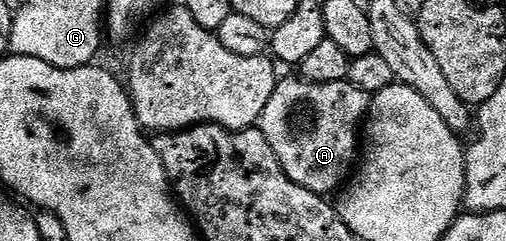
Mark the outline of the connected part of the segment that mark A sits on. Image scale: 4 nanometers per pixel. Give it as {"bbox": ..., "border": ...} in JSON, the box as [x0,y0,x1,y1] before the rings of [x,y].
{"bbox":[259,78,369,194],"border":[[[303,78],[295,79],[281,79],[277,83],[270,102],[266,102],[266,110],[260,115],[259,130],[266,134],[266,142],[270,142],[274,154],[278,154],[282,170],[298,186],[321,194],[335,193],[349,179],[357,163],[369,93],[358,90],[358,86],[347,80],[315,84]]]}

